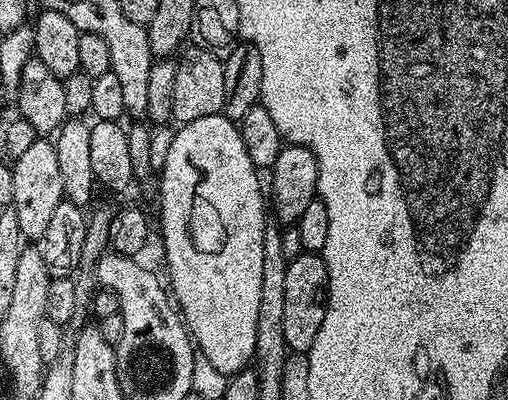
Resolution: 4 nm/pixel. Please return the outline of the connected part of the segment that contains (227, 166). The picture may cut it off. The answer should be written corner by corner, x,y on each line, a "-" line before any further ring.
221,114
217,116
209,116
208,118
196,118
196,122
191,124
181,125
175,131
172,138
172,146
168,146
168,158
164,158
164,166
160,169
160,184
162,180
162,248
166,251
166,264
170,267
170,280
168,279
168,288
172,293
173,299
176,301
176,307
196,345
197,351
215,368
218,372
223,372
223,377
229,378
236,372
243,371
247,367
246,363
251,363
254,360
254,351
256,350
256,317
260,314
260,282
264,282
264,234
266,233
266,226
268,223
268,204
262,201
262,192
264,196
264,184
258,181
260,176
259,169
255,168
252,158
248,158
248,150
244,150
244,138
240,138
240,130
235,121
230,120
228,117

